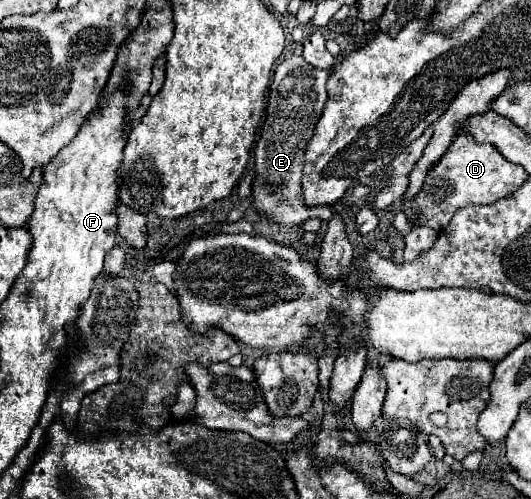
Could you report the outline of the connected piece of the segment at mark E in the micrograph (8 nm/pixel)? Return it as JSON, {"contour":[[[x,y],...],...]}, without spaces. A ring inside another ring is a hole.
{"contour":[[[291,55],[281,61],[273,73],[269,87],[267,117],[255,143],[255,179],[253,179],[253,207],[261,219],[279,227],[295,227],[307,219],[331,217],[331,207],[303,207],[299,199],[299,179],[303,179],[303,147],[315,133],[315,123],[327,103],[325,81],[331,71],[311,67],[303,57]]]}

